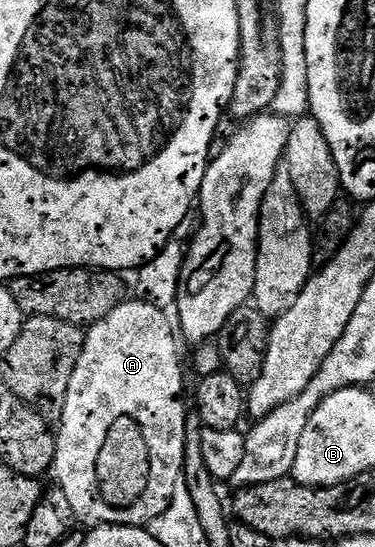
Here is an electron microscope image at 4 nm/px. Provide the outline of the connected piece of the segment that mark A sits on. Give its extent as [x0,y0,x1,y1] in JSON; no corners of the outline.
[51,299,190,527]

